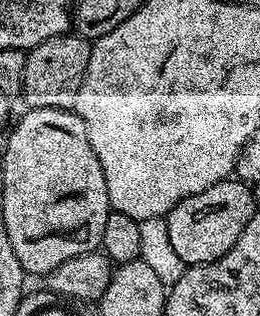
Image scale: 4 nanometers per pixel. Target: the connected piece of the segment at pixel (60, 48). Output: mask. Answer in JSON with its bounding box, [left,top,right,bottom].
[21,33,92,111]

